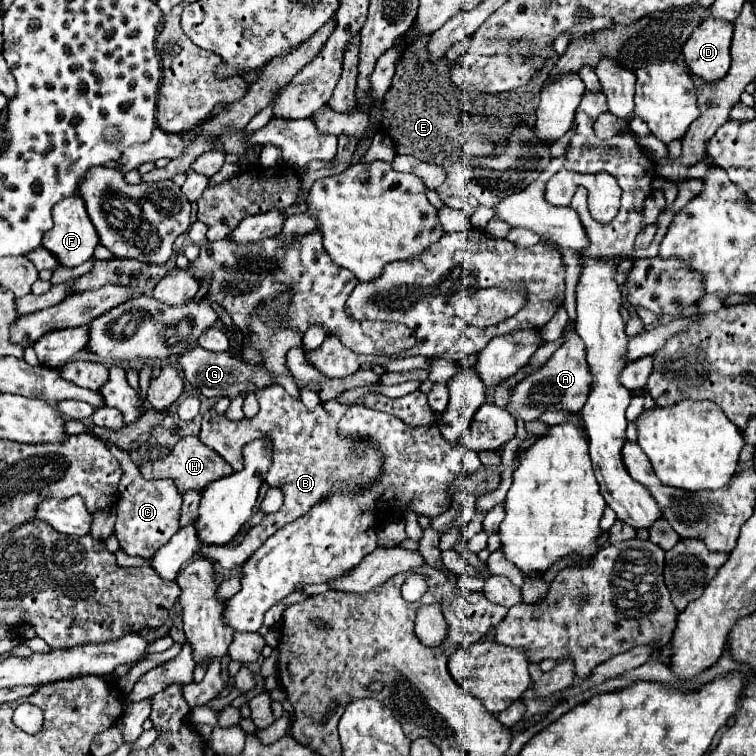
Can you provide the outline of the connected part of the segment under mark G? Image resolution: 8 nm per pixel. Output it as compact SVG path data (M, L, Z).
M187 350L179 356L177 368L179 368L181 376L185 378L185 382L189 382L193 388L197 388L203 396L207 396L207 398L223 398L223 396L233 398L237 392L247 388L251 374L255 374L263 366L251 368L247 362L235 360L229 352L213 354L213 352L207 352L207 350Z

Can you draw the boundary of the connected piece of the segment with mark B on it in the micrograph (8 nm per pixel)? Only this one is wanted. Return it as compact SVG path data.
M279 384L261 390L257 394L261 410L253 418L229 420L225 414L217 414L209 408L201 420L199 440L215 450L231 468L237 472L243 466L243 446L255 438L269 438L273 444L271 466L265 474L265 482L271 488L281 488L283 506L279 512L265 516L259 526L253 526L239 546L205 546L202 545L198 555L217 560L227 570L241 568L251 554L279 528L285 524L305 516L325 494L329 494L329 486L335 482L347 482L347 486L369 486L369 478L377 478L381 472L381 458L377 458L377 450L373 446L363 446L365 442L345 442L341 434L337 434L337 426L341 416L351 404L343 404L337 398L319 404L313 410L307 410L301 400L291 398Z

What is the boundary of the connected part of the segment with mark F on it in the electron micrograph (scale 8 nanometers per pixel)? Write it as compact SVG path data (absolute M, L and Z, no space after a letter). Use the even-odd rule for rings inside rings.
M79 194L69 196L69 198L57 202L57 206L53 206L53 228L45 232L45 238L41 240L41 246L57 258L59 266L75 268L75 266L91 260L97 244L99 244L97 232L95 232L91 220L87 218L87 210L85 210L85 204L83 204Z

